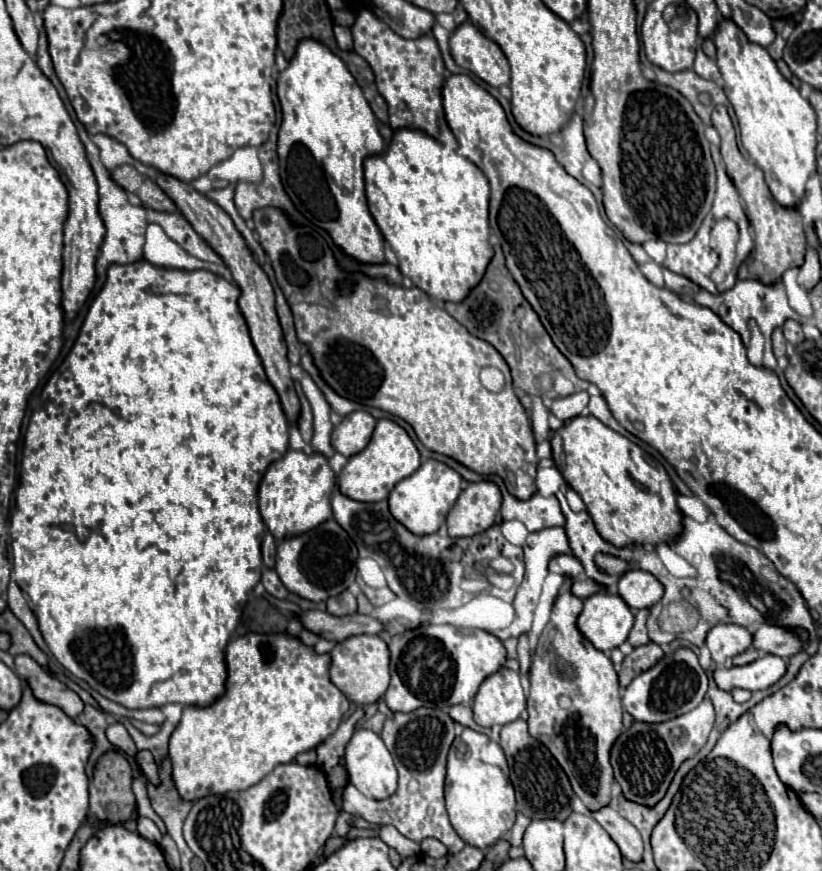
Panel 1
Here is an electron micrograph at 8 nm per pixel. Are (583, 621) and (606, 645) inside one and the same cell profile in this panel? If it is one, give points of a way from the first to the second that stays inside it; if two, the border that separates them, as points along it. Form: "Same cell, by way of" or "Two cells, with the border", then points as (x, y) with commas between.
Same cell, by way of (592, 635)

